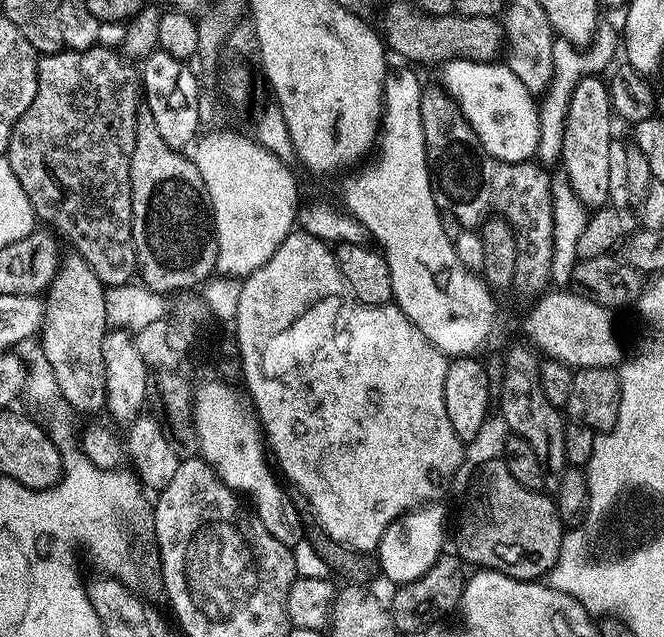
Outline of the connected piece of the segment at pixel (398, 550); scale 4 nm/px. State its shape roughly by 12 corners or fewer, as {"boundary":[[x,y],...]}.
{"boundary":[[411,509],[383,532],[381,573],[416,581],[443,553],[446,512]]}

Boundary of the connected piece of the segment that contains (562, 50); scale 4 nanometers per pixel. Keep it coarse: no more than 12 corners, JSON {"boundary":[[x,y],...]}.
{"boundary":[[599,23],[588,48],[552,46],[553,77],[539,114],[537,161],[561,161],[574,86],[618,54],[619,31]]}

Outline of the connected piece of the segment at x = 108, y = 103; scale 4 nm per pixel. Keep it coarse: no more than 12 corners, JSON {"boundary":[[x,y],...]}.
{"boundary":[[50,52],[6,158],[101,284],[137,275],[142,76]]}

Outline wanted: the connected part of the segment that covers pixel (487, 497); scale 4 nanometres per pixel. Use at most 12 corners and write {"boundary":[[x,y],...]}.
{"boundary":[[503,459],[460,516],[465,565],[536,582],[566,525]]}

